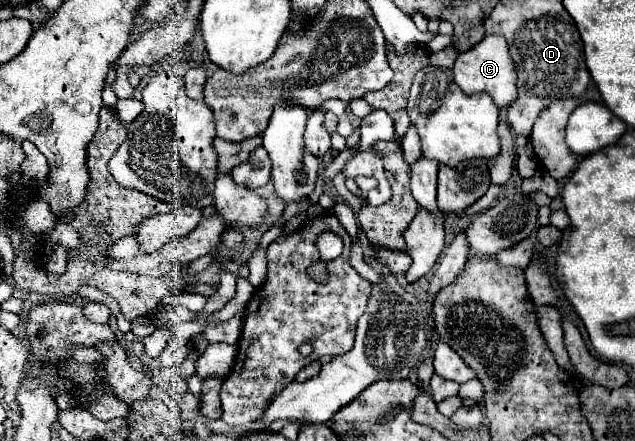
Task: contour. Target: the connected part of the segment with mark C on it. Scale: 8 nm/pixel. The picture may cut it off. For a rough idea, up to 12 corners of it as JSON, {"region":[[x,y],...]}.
{"region":[[486,35],[460,53],[454,83],[498,107],[516,97],[504,37]]}

